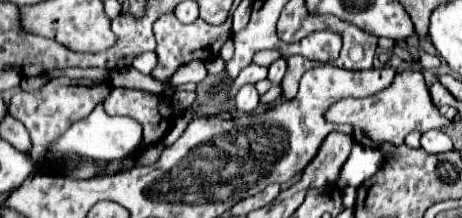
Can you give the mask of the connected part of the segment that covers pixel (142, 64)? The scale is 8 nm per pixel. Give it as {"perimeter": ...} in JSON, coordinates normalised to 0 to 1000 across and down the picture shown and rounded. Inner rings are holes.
{"perimeter":[[[307,243],[307,252],[299,252],[299,261],[286,280],[286,307],[299,317],[303,335],[325,344],[329,317],[338,307],[338,252],[333,252],[333,243]]]}

